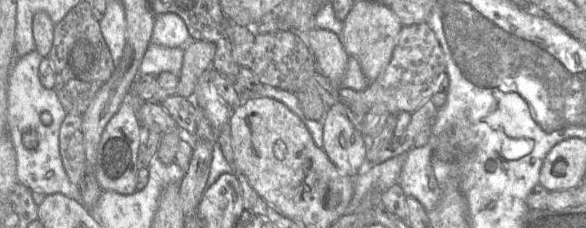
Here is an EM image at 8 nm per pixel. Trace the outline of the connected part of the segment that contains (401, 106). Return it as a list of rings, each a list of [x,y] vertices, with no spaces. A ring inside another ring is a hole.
[[[425,22],[403,26],[392,57],[381,75],[361,91],[339,87],[341,98],[347,100],[356,111],[368,112],[376,104],[384,104],[390,114],[414,112],[424,101],[438,91],[445,75],[445,59],[440,43]]]

